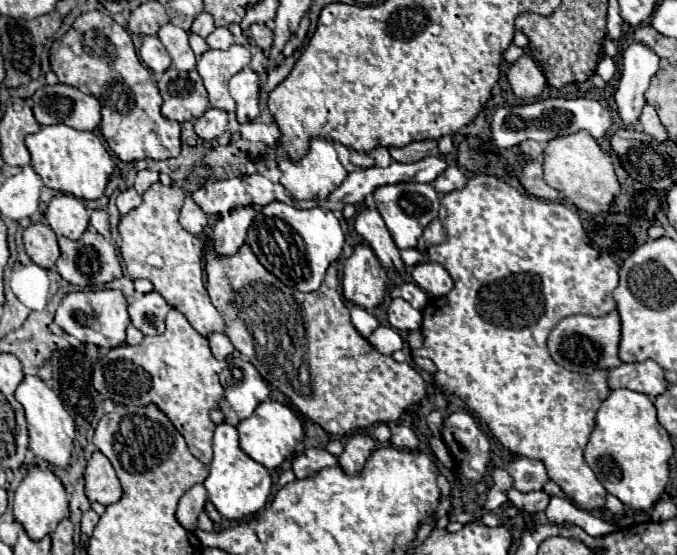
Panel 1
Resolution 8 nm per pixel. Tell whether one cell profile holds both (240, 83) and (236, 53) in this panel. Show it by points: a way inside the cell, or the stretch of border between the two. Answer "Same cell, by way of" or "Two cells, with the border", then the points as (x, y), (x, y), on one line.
Two cells, with the border (236, 112), (236, 102), (230, 95), (228, 83), (236, 73), (250, 66)

